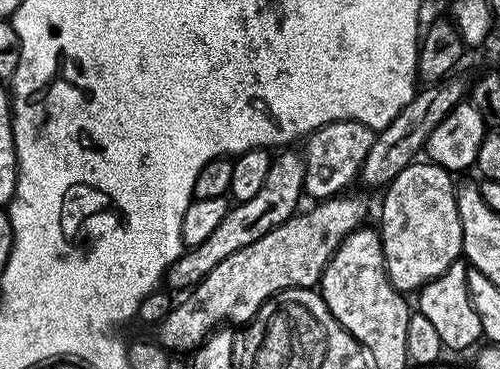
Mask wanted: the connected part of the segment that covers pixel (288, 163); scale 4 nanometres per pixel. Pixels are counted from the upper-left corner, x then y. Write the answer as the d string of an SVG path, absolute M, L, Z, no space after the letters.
M279 151L272 156L269 176L266 177L258 195L253 195L253 199L248 201L232 204L228 208L225 219L221 219L217 231L213 231L213 235L209 235L209 239L205 239L205 243L180 253L179 258L167 268L165 281L166 284L172 285L172 287L170 286L172 290L190 290L198 285L204 277L207 277L209 271L213 271L213 267L217 267L217 263L221 263L221 259L229 259L229 255L233 255L233 251L241 251L241 247L249 247L249 243L257 243L257 239L261 239L261 235L273 231L278 225L295 216L300 208L299 197L304 196L305 167L303 158L298 152L287 152L291 151Z

